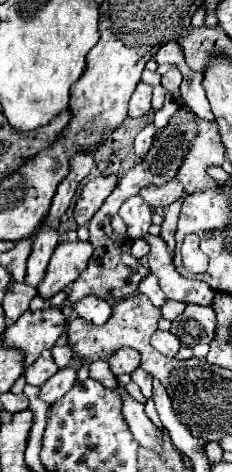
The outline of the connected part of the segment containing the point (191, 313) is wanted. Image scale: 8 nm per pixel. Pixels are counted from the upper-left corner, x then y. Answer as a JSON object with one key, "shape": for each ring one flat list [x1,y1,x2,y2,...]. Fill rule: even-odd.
{"shape":[[186,303,186,309,172,321,170,333,174,333,184,345,210,343,216,329,216,315,212,307]]}

